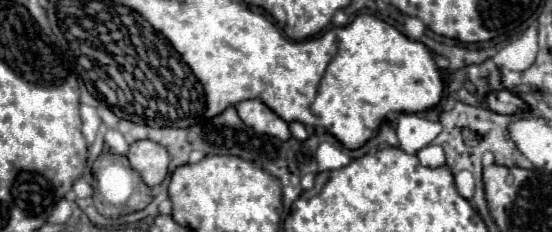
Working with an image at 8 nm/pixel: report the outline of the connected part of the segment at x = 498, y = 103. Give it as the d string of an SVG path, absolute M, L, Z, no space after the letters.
M508 90L488 94L486 100L488 100L490 110L494 110L498 114L516 114L516 112L528 110L528 104L524 104L524 100L520 100L520 96L512 94Z

